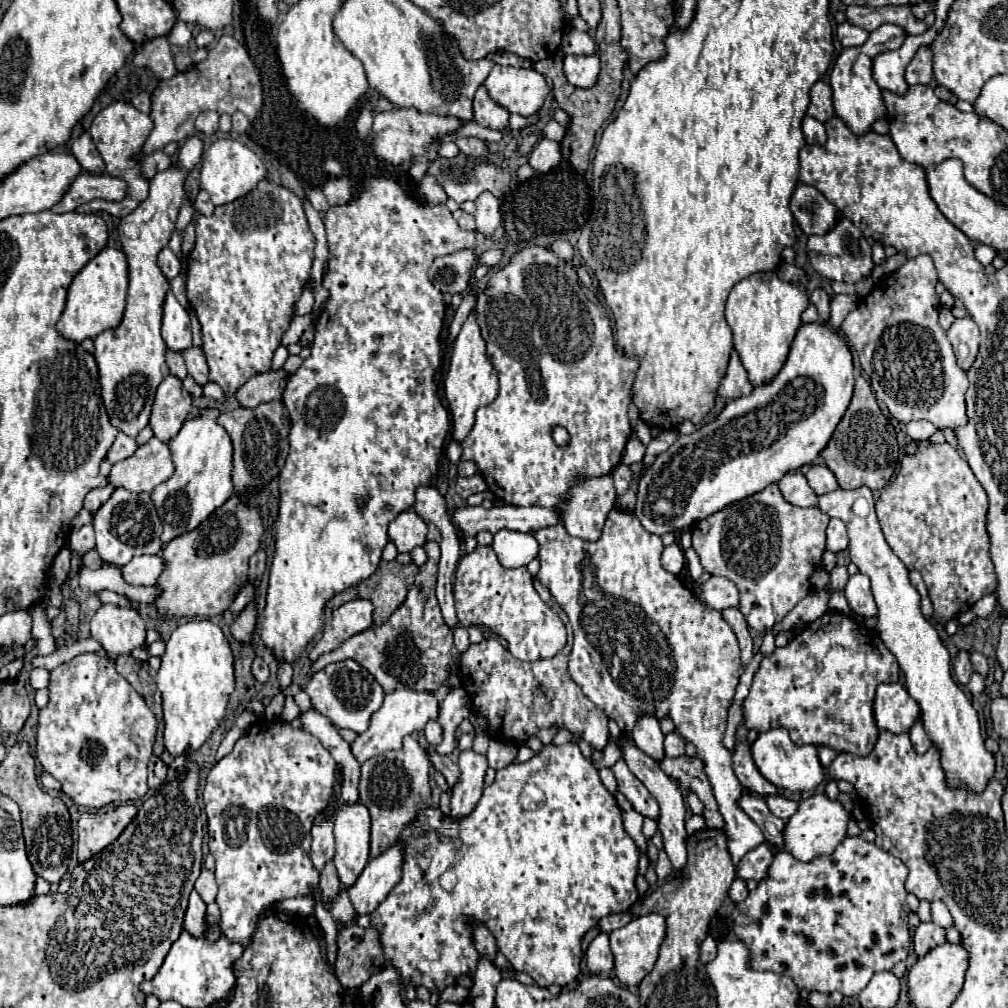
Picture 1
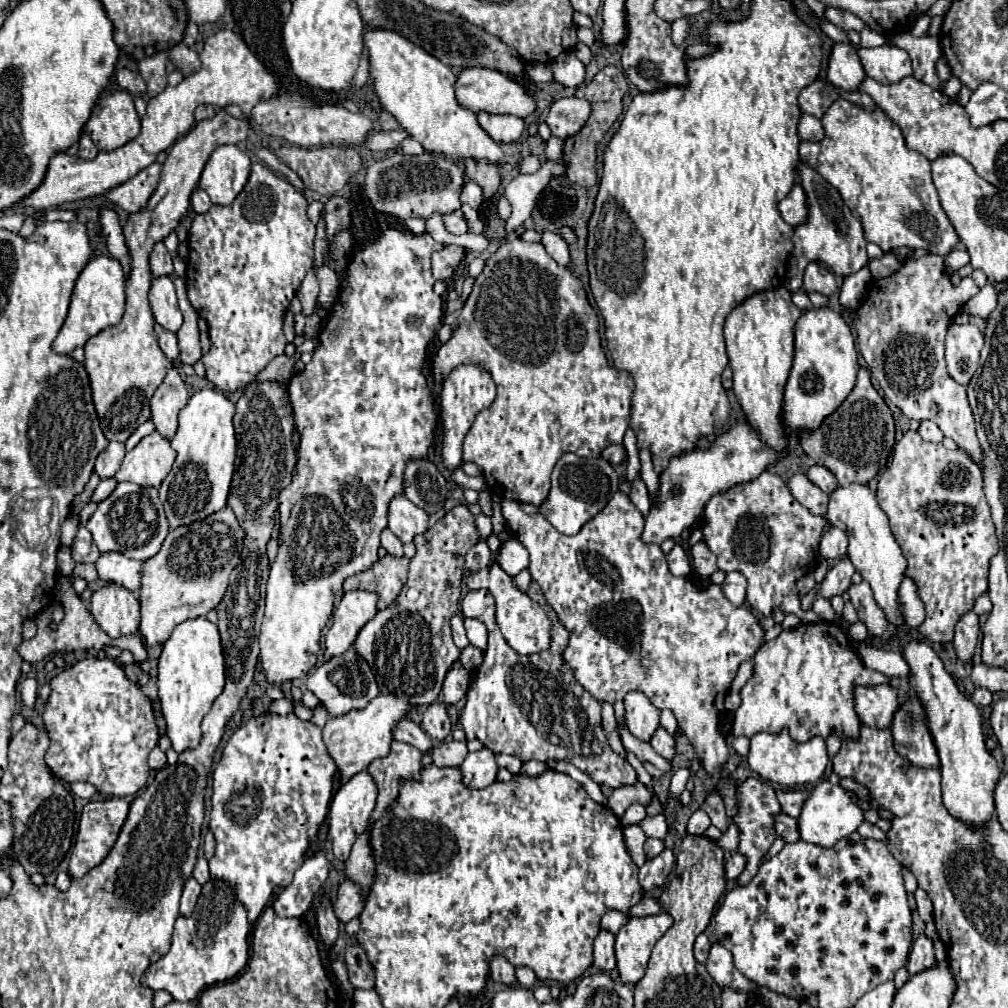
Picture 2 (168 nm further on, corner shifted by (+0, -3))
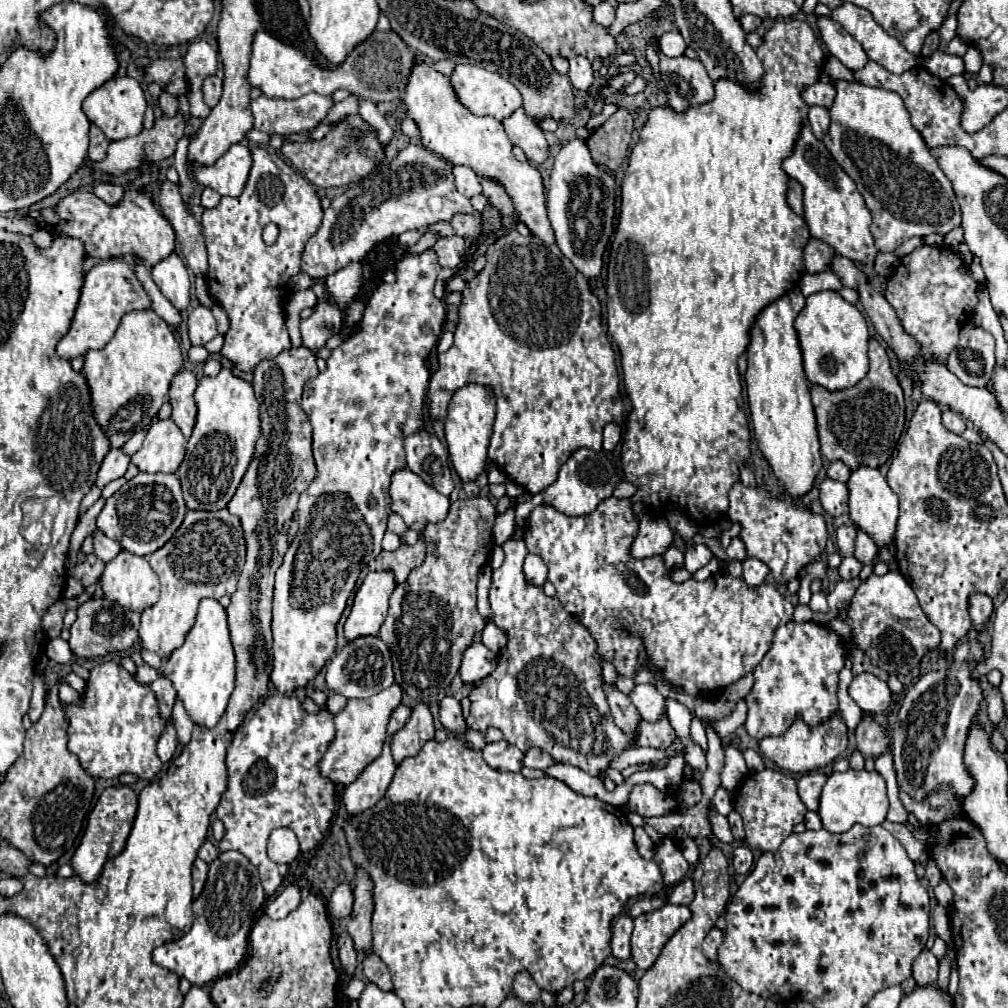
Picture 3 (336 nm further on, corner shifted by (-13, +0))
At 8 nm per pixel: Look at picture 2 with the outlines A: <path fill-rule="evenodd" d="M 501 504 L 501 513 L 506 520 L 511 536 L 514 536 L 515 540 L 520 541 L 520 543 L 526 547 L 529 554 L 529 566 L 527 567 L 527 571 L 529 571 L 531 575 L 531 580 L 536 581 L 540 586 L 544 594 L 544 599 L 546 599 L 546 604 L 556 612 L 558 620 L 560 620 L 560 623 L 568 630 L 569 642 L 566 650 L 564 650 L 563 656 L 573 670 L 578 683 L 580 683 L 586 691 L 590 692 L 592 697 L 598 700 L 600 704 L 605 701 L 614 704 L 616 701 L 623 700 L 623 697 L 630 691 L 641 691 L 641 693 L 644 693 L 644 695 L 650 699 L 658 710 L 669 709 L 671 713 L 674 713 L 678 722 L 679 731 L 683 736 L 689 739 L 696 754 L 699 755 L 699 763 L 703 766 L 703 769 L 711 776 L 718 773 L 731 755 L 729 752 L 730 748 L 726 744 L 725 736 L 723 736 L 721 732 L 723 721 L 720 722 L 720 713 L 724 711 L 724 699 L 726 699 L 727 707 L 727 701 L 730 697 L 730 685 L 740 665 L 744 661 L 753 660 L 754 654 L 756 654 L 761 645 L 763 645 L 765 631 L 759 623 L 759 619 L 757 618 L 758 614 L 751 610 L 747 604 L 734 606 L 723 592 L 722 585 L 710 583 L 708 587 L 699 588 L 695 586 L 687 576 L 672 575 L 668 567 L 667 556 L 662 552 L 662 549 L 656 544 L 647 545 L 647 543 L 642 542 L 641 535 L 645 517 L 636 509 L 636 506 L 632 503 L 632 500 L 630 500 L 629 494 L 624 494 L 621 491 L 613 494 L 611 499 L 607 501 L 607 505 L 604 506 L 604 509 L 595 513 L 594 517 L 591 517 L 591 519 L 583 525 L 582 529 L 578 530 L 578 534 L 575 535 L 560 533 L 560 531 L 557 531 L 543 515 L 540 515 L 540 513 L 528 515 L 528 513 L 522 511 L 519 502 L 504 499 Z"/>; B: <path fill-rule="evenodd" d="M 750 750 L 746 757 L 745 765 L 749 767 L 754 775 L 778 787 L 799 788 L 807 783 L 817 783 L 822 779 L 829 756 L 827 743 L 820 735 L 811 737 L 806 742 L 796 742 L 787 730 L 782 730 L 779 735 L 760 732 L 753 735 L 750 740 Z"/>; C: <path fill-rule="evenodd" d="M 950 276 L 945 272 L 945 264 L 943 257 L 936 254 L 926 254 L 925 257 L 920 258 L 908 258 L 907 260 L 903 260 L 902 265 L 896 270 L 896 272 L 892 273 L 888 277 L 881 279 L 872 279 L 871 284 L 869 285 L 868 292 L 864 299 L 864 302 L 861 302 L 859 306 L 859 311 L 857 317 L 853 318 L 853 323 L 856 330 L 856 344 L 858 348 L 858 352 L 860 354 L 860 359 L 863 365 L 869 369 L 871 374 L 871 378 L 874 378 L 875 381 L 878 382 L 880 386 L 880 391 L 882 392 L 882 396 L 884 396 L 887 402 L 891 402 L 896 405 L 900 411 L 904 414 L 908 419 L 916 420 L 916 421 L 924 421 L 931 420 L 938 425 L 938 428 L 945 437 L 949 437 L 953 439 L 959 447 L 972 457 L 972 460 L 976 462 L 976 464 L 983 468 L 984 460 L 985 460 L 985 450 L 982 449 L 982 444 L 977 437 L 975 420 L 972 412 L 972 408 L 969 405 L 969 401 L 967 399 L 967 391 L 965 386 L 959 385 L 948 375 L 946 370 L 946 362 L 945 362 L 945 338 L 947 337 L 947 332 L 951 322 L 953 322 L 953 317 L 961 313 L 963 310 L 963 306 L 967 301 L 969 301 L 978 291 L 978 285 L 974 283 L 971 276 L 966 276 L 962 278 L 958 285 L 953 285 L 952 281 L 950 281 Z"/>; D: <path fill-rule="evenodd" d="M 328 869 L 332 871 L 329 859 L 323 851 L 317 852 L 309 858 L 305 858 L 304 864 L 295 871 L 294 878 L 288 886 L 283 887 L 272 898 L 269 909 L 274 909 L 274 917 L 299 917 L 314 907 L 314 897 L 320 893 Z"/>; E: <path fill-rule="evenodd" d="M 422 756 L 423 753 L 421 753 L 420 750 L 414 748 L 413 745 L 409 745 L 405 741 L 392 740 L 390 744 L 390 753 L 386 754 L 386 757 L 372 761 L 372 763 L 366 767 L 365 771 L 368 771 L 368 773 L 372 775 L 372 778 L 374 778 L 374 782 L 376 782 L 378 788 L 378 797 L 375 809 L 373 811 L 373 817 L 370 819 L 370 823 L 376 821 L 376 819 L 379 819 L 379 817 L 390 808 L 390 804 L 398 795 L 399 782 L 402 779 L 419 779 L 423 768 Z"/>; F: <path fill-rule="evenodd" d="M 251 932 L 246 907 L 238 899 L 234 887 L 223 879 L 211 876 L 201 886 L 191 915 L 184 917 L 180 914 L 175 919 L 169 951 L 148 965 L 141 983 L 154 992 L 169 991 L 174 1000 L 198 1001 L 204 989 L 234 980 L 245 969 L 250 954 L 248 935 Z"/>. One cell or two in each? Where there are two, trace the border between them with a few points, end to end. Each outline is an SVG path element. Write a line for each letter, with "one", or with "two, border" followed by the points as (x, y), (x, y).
A: one
B: one
C: one
D: one
E: one
F: one

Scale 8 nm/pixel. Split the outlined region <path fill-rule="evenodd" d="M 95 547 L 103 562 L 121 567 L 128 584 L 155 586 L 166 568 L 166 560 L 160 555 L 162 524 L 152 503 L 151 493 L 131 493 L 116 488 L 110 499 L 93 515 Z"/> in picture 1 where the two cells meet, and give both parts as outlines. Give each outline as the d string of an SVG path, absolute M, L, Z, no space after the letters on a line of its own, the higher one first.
M116 488L110 499L93 515L93 526L95 547L103 562L108 564L122 567L134 557L160 554L163 549L160 540L162 524L152 503L151 493L131 493Z
M160 554L142 555L132 558L121 567L122 576L128 584L155 586L166 568L166 560Z

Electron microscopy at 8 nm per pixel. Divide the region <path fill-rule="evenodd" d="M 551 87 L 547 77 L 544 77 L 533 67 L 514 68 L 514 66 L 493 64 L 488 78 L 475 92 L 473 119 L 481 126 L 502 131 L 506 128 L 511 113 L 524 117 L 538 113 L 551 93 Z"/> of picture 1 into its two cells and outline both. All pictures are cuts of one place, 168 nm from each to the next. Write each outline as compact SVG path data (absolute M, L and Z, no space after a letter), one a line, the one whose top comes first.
M493 64L483 85L493 100L510 114L524 117L538 113L552 87L547 77L533 67L514 68L500 64Z
M484 85L477 88L473 99L473 119L481 126L495 130L504 130L507 126L510 113L500 106L488 94Z

